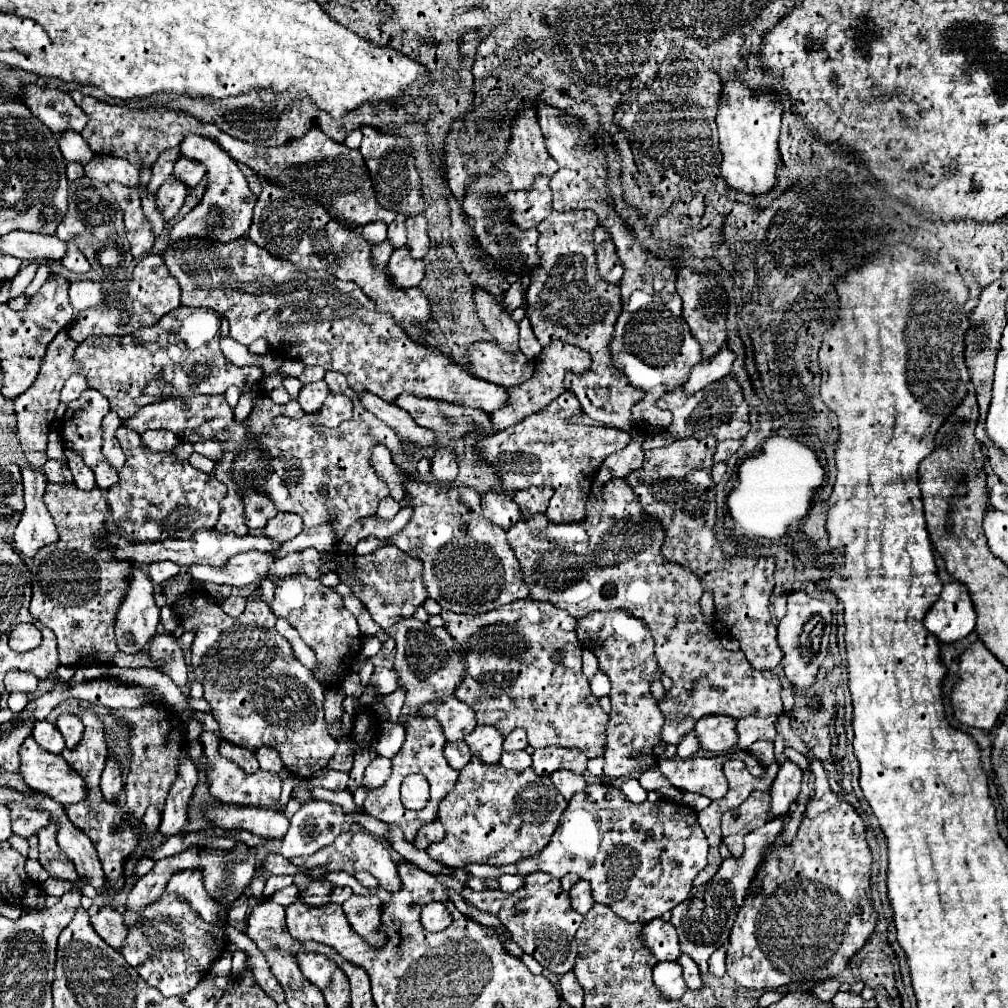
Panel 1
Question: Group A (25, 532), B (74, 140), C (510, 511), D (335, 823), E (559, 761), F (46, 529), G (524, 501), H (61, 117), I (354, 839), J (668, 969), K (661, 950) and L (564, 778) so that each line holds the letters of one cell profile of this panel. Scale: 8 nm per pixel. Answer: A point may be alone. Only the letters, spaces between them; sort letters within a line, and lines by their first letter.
A F
B
C
D
E
G
H
I
J
K
L

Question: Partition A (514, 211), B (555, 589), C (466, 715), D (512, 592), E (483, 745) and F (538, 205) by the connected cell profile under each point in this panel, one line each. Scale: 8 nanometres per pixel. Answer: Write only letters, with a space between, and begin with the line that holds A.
A F
B
C
D
E

